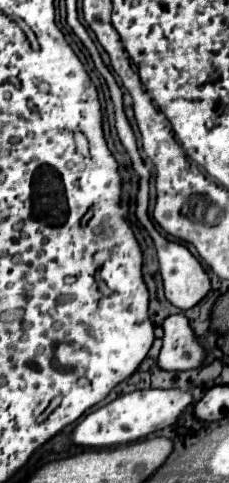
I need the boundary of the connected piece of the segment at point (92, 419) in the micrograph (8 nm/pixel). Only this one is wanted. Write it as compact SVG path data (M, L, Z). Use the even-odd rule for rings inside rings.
M171 388L171 390L135 390L131 394L125 394L111 404L91 412L83 418L83 422L75 428L73 440L79 446L91 446L91 448L109 448L119 446L127 442L135 442L139 438L145 438L147 434L155 430L163 430L177 422L177 418L183 414L183 410L193 402L193 396L189 390Z

